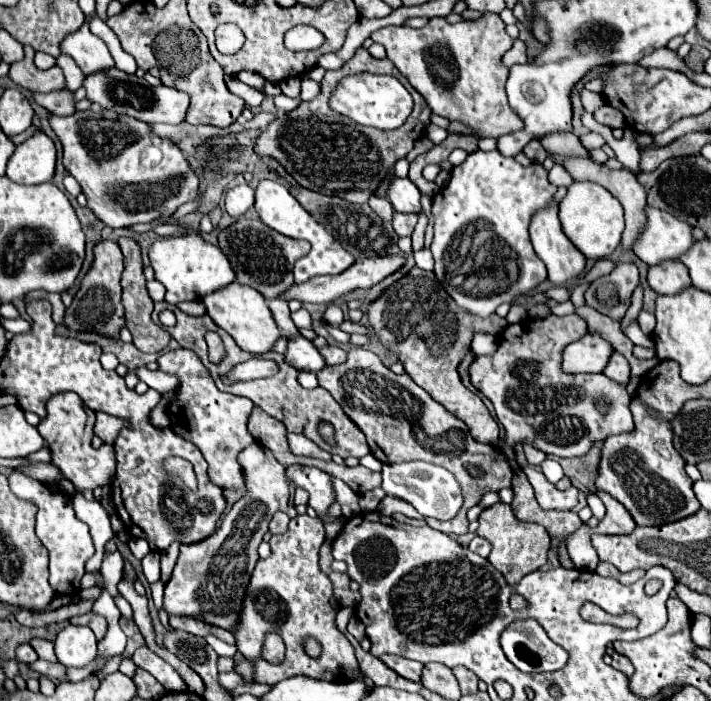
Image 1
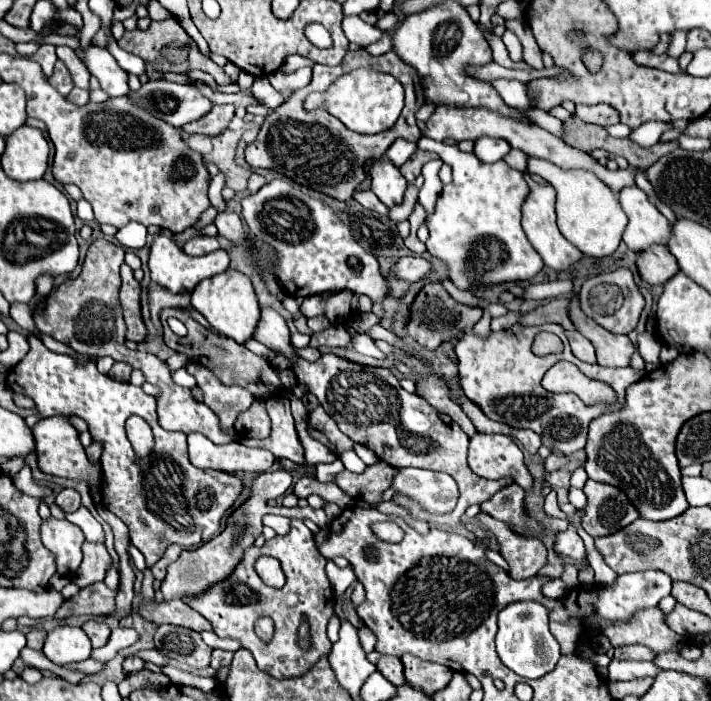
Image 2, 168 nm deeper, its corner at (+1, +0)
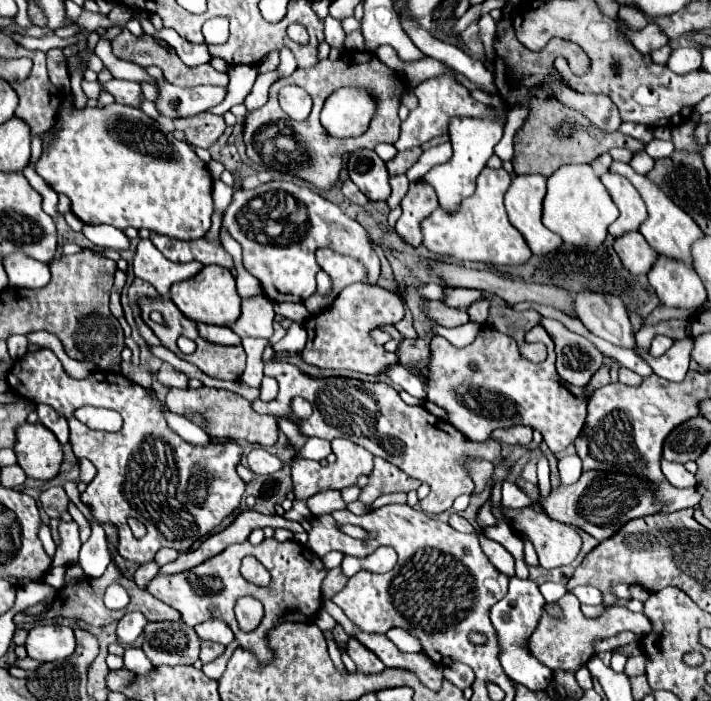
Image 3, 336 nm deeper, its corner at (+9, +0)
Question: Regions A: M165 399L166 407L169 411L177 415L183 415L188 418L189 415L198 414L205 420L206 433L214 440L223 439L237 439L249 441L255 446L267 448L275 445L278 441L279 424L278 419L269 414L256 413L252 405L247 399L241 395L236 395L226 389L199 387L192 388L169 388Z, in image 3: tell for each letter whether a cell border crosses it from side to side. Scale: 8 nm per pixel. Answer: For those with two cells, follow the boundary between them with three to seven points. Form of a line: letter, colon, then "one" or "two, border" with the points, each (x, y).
A: one

